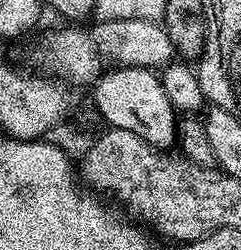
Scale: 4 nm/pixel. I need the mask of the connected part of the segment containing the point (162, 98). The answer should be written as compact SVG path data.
M116 67L107 70L98 78L98 82L93 84L92 91L98 109L110 127L128 129L128 133L144 137L144 141L159 149L175 146L180 119L168 93L164 93L161 78L151 68Z

